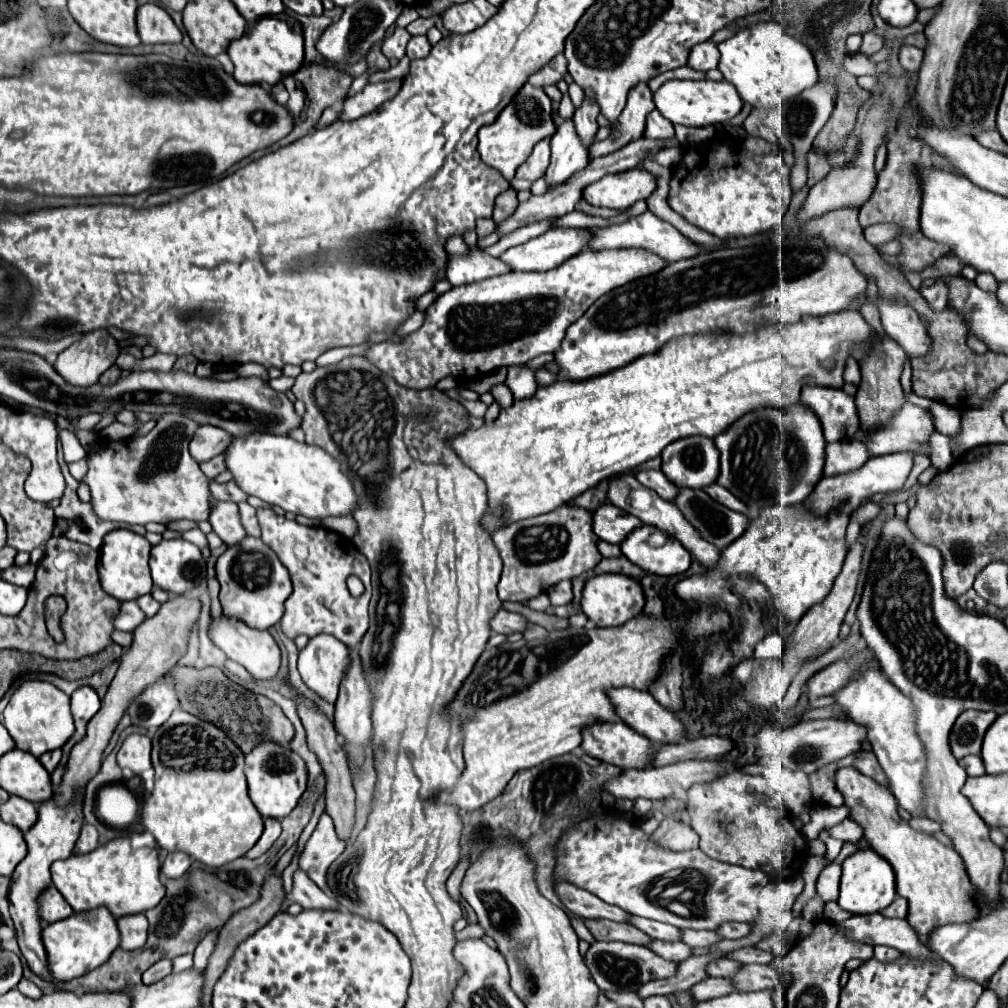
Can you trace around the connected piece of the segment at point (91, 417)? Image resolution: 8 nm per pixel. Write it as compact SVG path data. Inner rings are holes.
M88 414L88 416L82 416L74 422L74 428L78 430L92 430L96 424L100 422L100 416L98 414Z

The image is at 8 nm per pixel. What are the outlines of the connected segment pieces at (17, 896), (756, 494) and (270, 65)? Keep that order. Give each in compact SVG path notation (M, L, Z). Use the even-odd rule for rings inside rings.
M84 790L76 792L74 802L66 808L58 808L54 804L54 798L50 798L48 802L44 802L40 806L36 824L24 834L24 840L28 844L28 854L16 866L16 870L12 874L12 884L10 884L10 914L12 914L14 926L16 926L20 952L26 958L30 970L54 986L60 986L62 982L54 980L50 974L50 968L48 968L48 954L42 944L42 924L40 924L42 918L40 918L40 902L38 900L40 900L42 892L48 888L48 884L52 884L52 874L50 874L52 862L56 862L60 858L68 858L72 854L74 842L78 840L78 832L84 822L82 796L84 796Z
M802 402L792 404L790 408L756 408L738 418L734 424L730 424L722 434L718 434L714 438L714 444L720 450L720 476L716 482L728 488L752 512L758 512L760 508L774 504L782 506L800 504L812 494L812 490L822 478L826 446L822 426L820 420Z
M264 16L246 26L242 38L232 40L230 60L234 64L234 78L240 84L276 84L280 78L296 72L304 60L302 26L290 16Z

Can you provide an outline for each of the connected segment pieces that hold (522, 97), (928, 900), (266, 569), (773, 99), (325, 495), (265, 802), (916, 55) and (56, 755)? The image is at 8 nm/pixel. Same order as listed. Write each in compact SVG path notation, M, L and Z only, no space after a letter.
M526 82L512 98L512 102L500 112L496 122L480 128L478 152L488 166L496 168L506 180L512 180L516 168L530 156L534 144L546 136L552 136L554 132L556 126L552 122L552 100L544 94L542 88L536 88Z
M840 768L836 772L836 788L850 808L850 818L864 828L870 848L884 856L896 872L896 888L908 900L908 924L916 930L920 942L928 940L928 932L940 924L974 920L978 906L972 900L972 882L966 874L964 860L952 846L944 846L932 834L914 830L898 814L898 802L886 786L864 776L856 768Z
M244 538L236 546L228 546L216 562L216 578L220 582L220 604L226 616L236 616L252 628L268 630L284 614L284 602L292 594L292 582L286 566L262 538Z
M776 20L758 22L736 32L732 38L720 42L718 50L722 54L718 70L724 74L724 80L734 84L742 100L756 108L780 106L788 96L798 96L818 80L818 68L810 48L788 34Z
M250 432L246 436L234 436L230 446L224 452L226 458L226 468L232 472L234 482L250 496L258 496L260 500L280 506L286 512L292 514L302 514L308 518L326 518L326 516L340 516L340 514L350 514L356 508L356 496L352 482L348 482L348 476L340 472L340 464L332 460L322 448L296 442L290 436L274 436L268 432Z
M264 740L252 748L252 752L246 756L244 772L248 778L248 794L254 806L262 812L264 818L276 818L276 820L288 816L296 808L308 782L306 762L288 746L282 746L272 740Z
M904 44L900 48L900 54L898 54L898 60L902 64L902 68L910 74L916 74L920 70L920 64L922 64L922 58L924 58L924 52L916 46L908 46Z
M52 750L52 752L48 752L48 754L42 754L42 756L40 756L40 762L42 762L42 766L44 766L48 772L54 772L54 768L56 768L58 762L60 762L60 756L62 756L62 750Z

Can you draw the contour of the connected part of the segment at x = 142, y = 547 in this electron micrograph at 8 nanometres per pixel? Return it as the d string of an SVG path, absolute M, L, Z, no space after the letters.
M114 530L104 538L104 544L100 548L100 584L104 592L112 594L120 602L124 600L136 600L144 594L150 592L152 588L152 578L150 578L150 568L148 568L148 558L150 558L150 544L144 536L134 534L130 530Z

